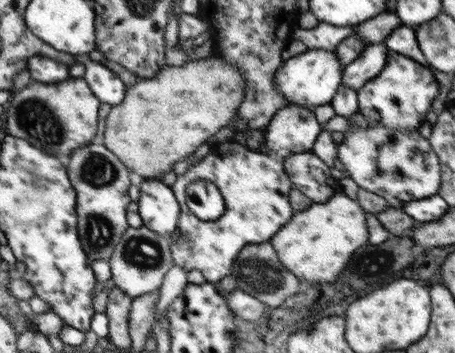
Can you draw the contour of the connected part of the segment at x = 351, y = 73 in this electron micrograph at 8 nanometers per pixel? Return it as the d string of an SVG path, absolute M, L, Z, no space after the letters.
M384 43L368 44L360 57L343 70L343 85L354 91L360 90L366 82L376 78L384 70L388 52Z

